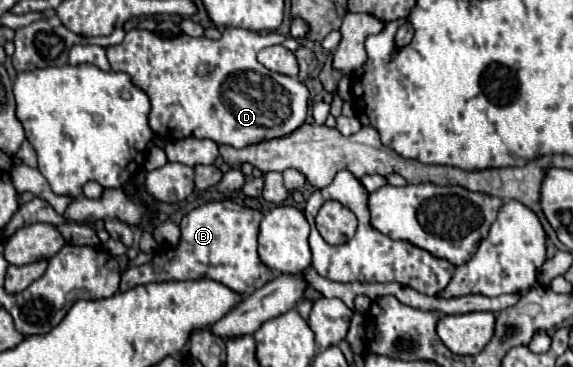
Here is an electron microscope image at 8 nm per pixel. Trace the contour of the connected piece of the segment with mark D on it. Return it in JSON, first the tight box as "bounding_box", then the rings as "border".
{"bounding_box":[106,28,308,149],"border":[[[226,28],[222,32],[222,38],[220,40],[208,40],[208,38],[192,38],[188,34],[178,34],[176,38],[162,38],[150,30],[130,30],[126,32],[122,44],[118,46],[110,46],[106,48],[106,54],[108,54],[108,62],[112,66],[114,72],[126,72],[130,74],[134,86],[138,86],[140,90],[144,90],[150,98],[150,114],[148,114],[148,124],[152,128],[152,132],[158,136],[158,138],[166,138],[170,136],[172,140],[178,140],[178,138],[210,138],[214,140],[216,144],[230,144],[230,146],[236,149],[242,149],[250,144],[258,144],[258,142],[264,142],[264,140],[270,140],[270,138],[282,138],[286,134],[292,134],[294,130],[298,130],[304,122],[306,122],[306,116],[308,116],[308,88],[296,80],[296,78],[290,78],[290,76],[284,76],[284,74],[278,74],[278,72],[270,72],[266,70],[264,66],[258,64],[256,60],[256,54],[260,52],[260,48],[266,48],[266,46],[272,46],[272,44],[278,44],[278,42],[284,42],[288,36],[284,34],[276,34],[276,32],[270,32],[270,34],[256,34],[256,32],[250,32],[250,30],[244,30],[244,28]]]}

